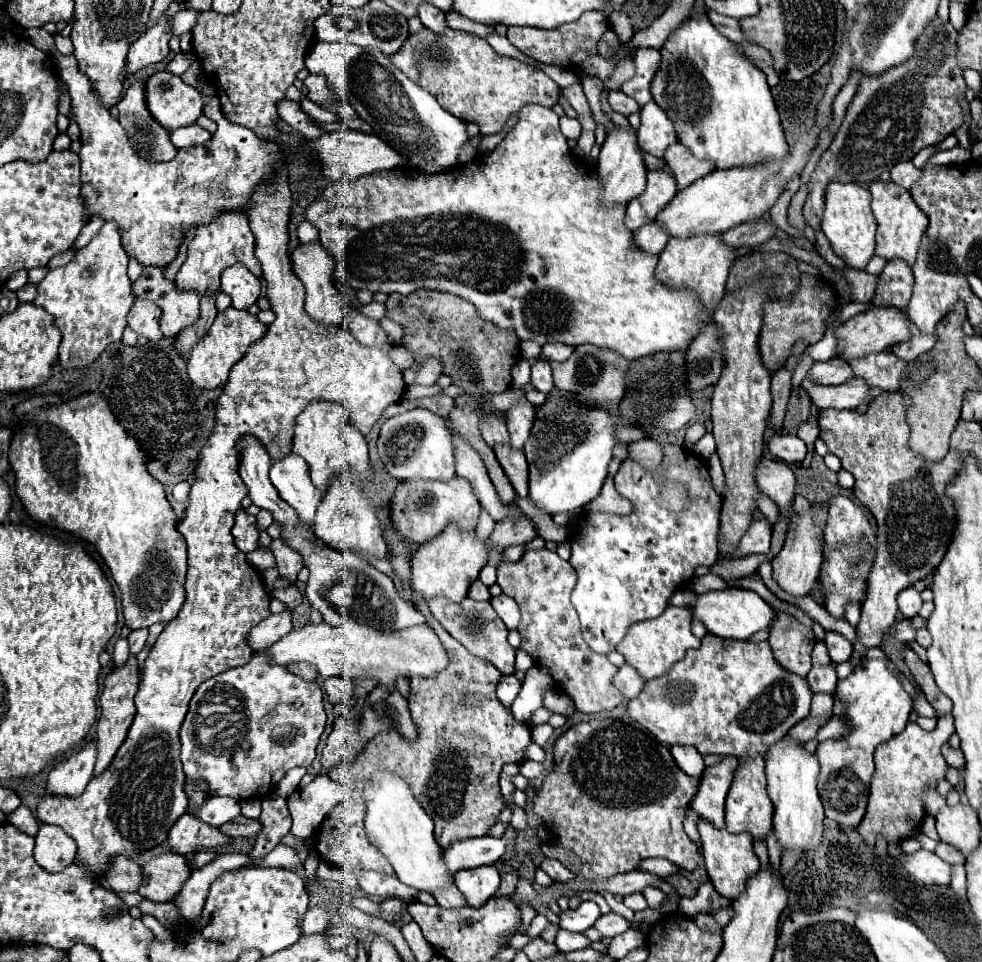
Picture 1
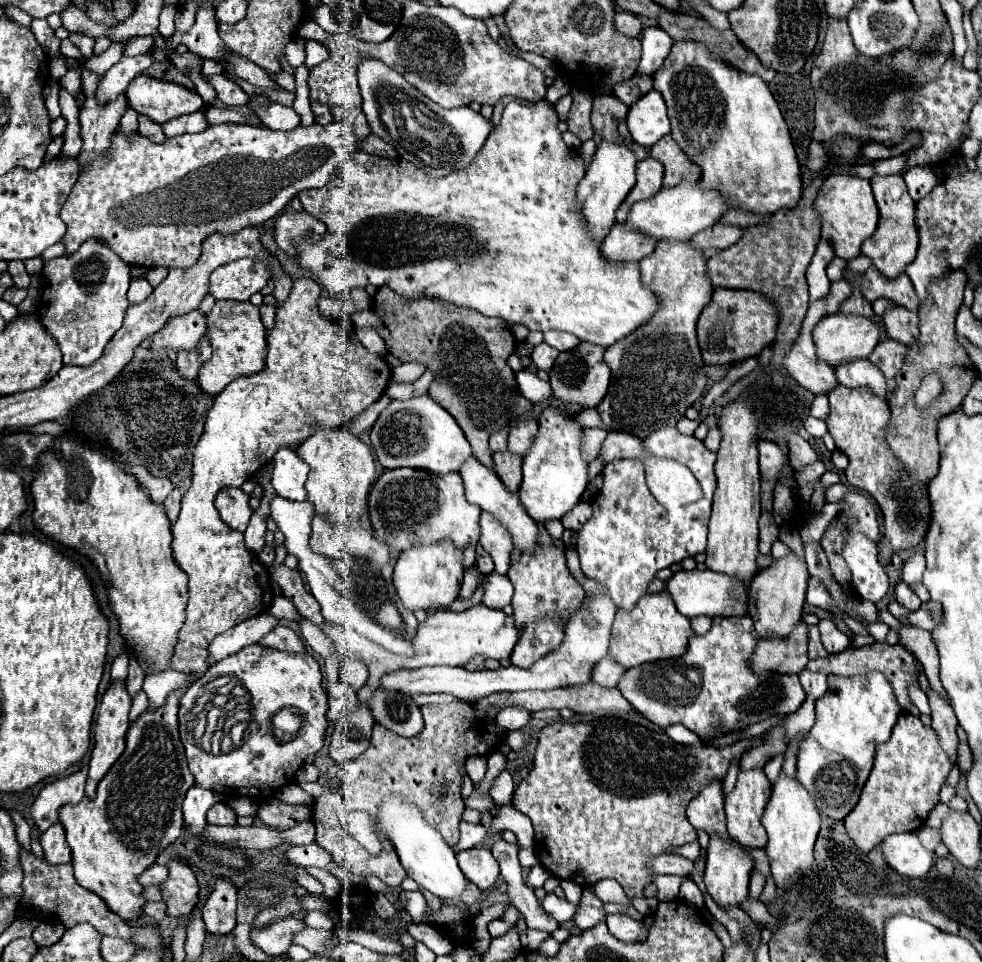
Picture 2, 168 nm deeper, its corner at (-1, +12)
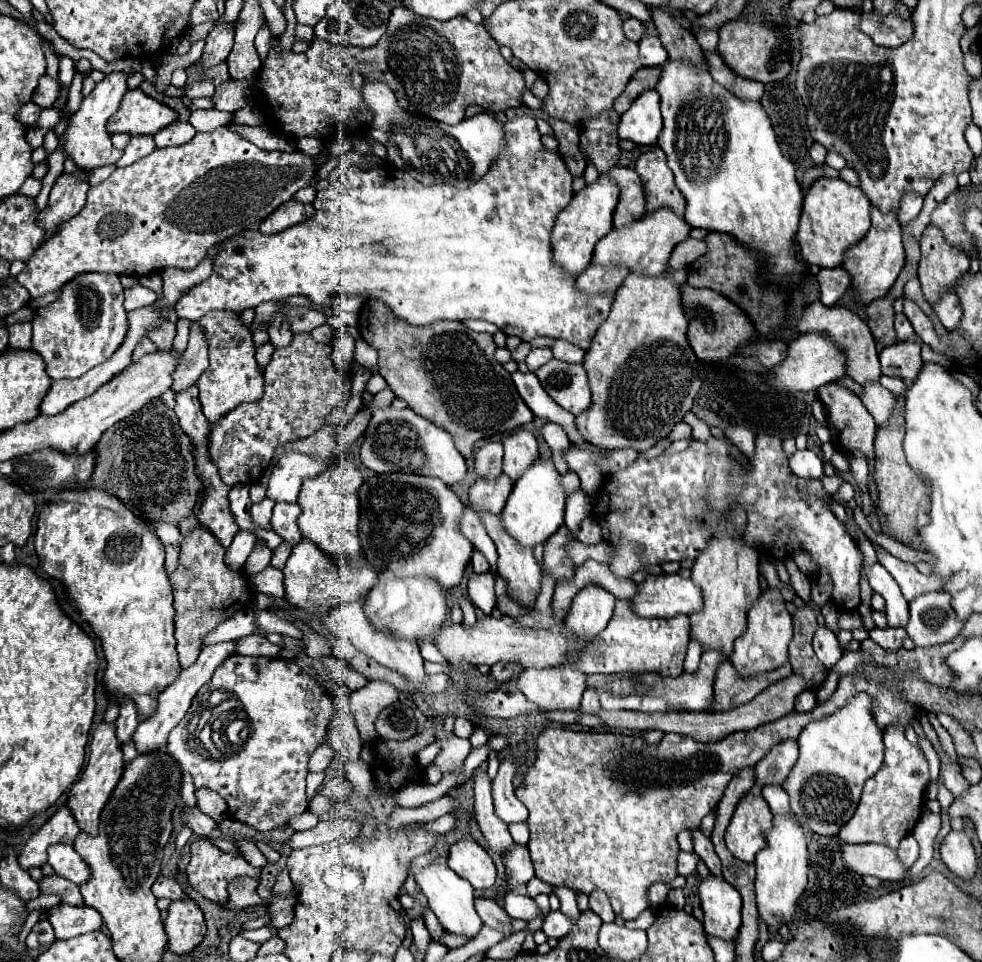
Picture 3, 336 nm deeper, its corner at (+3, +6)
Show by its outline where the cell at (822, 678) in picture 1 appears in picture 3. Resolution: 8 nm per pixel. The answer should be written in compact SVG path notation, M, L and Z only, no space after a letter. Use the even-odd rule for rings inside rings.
M805 690L795 698L795 710L797 712L809 712L809 710L813 710L815 704L817 704L817 698L811 690Z

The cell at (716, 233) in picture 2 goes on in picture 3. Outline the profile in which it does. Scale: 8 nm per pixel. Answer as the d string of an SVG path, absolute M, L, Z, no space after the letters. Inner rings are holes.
M687 238L687 240L681 242L679 246L675 246L675 250L671 252L669 268L673 268L673 270L677 270L677 268L685 268L685 266L689 266L691 262L695 262L701 254L705 254L705 250L707 250L705 242Z

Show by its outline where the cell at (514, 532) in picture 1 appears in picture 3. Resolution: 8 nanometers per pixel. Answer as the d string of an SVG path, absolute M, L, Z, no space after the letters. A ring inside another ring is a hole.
M465 506L465 512L461 516L461 532L463 536L479 550L485 554L485 558L489 560L491 568L495 568L495 562L497 562L497 550L495 550L495 544L493 540L489 538L483 522L479 520L477 512L471 510L469 506Z

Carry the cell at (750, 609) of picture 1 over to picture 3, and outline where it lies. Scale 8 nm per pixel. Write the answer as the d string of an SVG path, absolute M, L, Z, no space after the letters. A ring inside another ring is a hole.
M647 574L641 584L637 584L637 594L631 598L631 608L643 618L673 618L677 614L693 614L703 608L701 590L691 578L681 578L679 574Z

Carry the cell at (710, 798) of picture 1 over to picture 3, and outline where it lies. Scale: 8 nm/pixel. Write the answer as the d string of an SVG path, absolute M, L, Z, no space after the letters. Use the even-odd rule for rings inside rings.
M693 828L693 844L695 844L695 852L707 864L709 872L715 878L721 878L721 862L719 862L719 856L715 854L711 840L699 828Z

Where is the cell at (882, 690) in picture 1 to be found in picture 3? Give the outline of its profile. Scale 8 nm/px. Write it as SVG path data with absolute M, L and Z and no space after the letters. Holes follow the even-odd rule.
M863 692L857 694L847 702L845 708L837 710L835 714L819 722L811 722L807 730L799 734L797 742L799 742L799 760L793 766L787 780L783 782L783 790L791 798L791 810L795 818L801 824L807 824L815 834L837 836L839 830L851 820L859 804L859 796L865 780L869 780L881 768L881 762L883 762L883 734L877 728L875 718L871 714L871 698Z

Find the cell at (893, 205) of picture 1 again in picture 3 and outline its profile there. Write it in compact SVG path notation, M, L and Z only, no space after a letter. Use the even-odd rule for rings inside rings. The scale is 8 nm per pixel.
M871 208L871 228L855 246L847 248L845 260L841 268L851 276L851 288L855 290L855 298L863 304L869 304L877 298L883 298L895 284L901 268L903 268L905 252L901 242L901 226L895 214L879 214L879 208Z

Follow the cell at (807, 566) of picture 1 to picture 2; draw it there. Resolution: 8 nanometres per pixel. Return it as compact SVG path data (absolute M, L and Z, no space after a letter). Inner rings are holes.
M793 550L787 556L773 560L769 568L757 572L757 576L751 580L751 618L755 622L757 636L787 636L793 630L793 626L801 620L807 580L807 562Z

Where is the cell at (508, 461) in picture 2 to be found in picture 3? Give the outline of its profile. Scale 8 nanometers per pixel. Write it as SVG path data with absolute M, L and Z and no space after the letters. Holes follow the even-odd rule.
M501 474L495 480L477 480L469 488L469 502L475 506L475 510L491 512L491 514L501 514L507 496L511 494L513 482Z

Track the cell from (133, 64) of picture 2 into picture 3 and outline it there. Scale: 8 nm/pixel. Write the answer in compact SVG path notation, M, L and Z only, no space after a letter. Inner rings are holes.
M123 72L107 74L105 80L99 82L95 86L95 90L87 98L83 98L81 108L71 116L67 130L59 138L59 146L63 148L65 156L75 162L77 168L95 170L99 166L113 164L119 158L119 154L111 154L113 152L113 144L111 144L111 138L109 138L107 130L105 130L105 124L107 124L109 116L117 112L117 106L119 106L123 94L127 92L127 84L125 82L127 82L127 74L123 74Z

